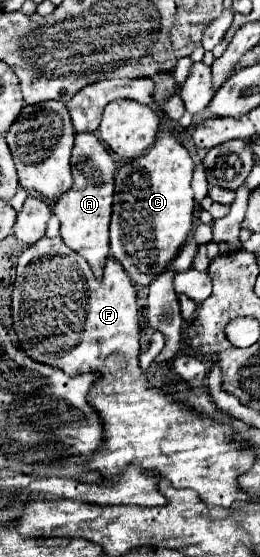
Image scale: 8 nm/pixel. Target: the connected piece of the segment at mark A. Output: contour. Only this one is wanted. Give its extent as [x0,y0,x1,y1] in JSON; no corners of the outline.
[54,134,116,280]

